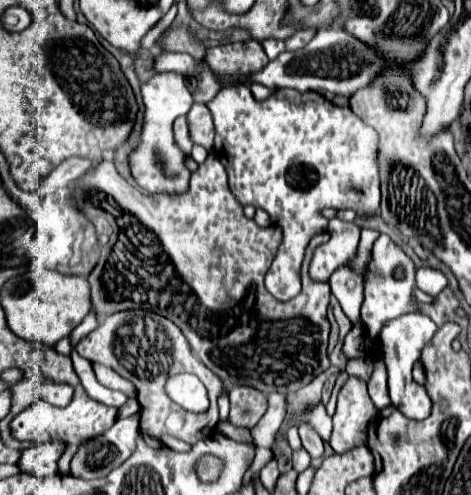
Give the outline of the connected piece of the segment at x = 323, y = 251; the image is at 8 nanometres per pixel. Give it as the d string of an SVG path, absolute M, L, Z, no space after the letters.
M332 218L328 222L328 232L330 232L330 240L314 250L310 262L308 274L316 282L329 280L335 270L348 265L358 252L358 244L360 244L360 228L352 222L342 222L338 218Z

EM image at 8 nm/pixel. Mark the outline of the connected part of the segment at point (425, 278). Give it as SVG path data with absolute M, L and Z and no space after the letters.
M420 268L418 270L418 288L424 290L426 294L430 296L436 296L440 294L442 288L446 288L446 276L438 270L432 270L432 268Z

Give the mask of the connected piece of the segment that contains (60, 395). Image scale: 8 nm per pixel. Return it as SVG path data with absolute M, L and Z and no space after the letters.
M42 382L38 386L38 396L48 400L50 404L66 406L66 402L70 402L70 398L72 398L72 388L62 386L62 384L54 384L54 382Z

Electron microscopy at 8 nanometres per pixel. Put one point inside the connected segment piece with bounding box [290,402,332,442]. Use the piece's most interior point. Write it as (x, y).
(316, 417)

